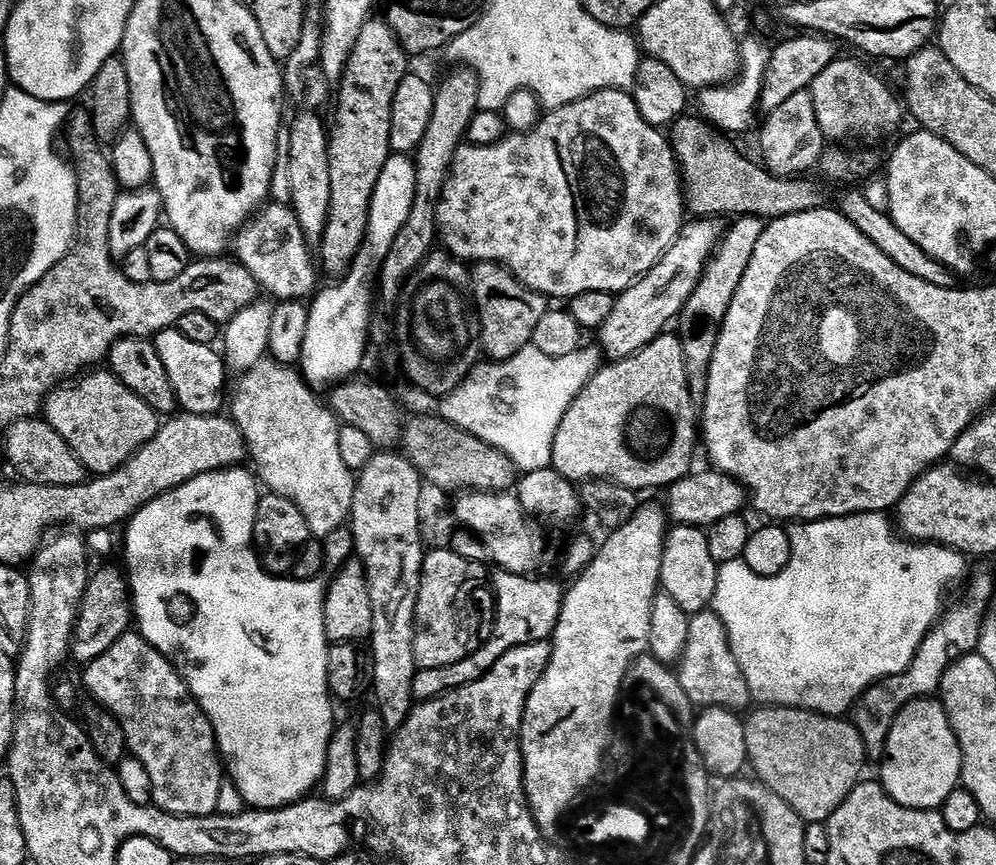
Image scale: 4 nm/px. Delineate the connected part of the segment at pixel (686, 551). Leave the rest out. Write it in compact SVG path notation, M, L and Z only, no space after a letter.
M688 524L673 527L664 539L660 585L663 595L689 614L705 611L711 605L720 573L716 559L710 554L705 529L691 528Z

